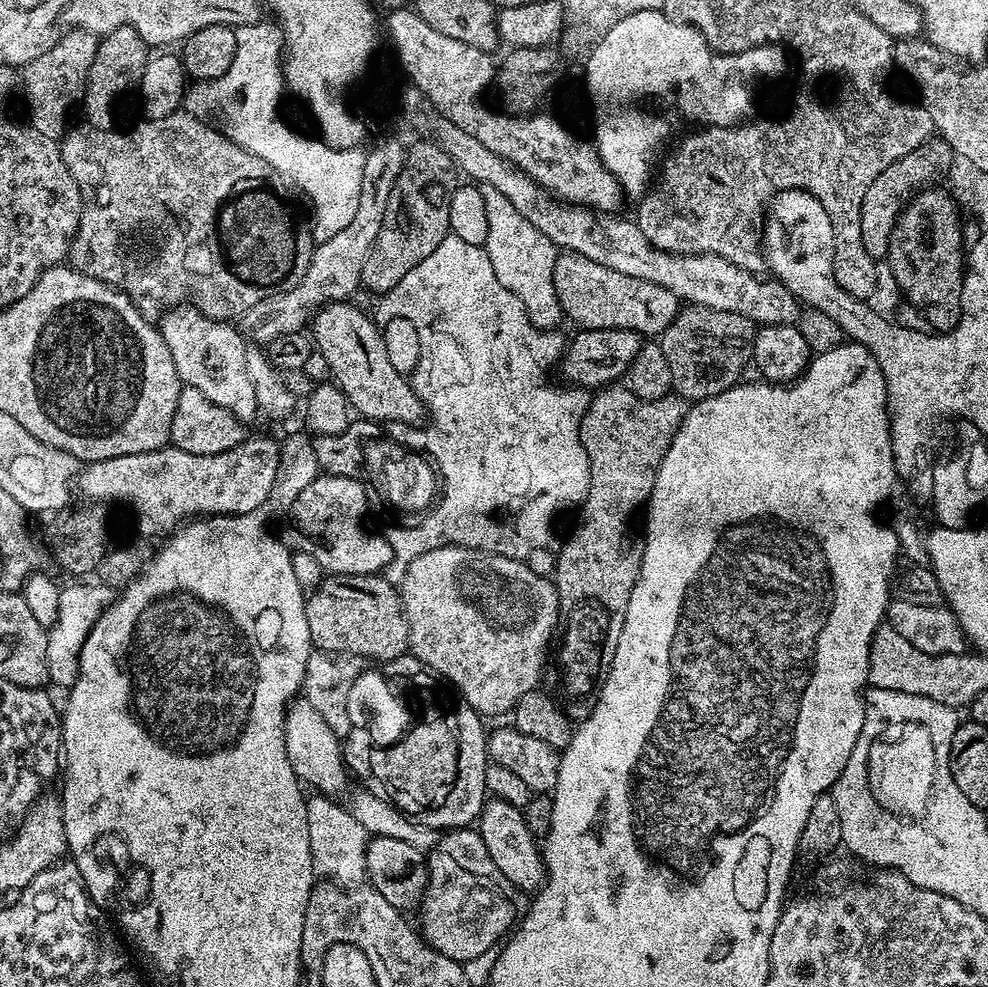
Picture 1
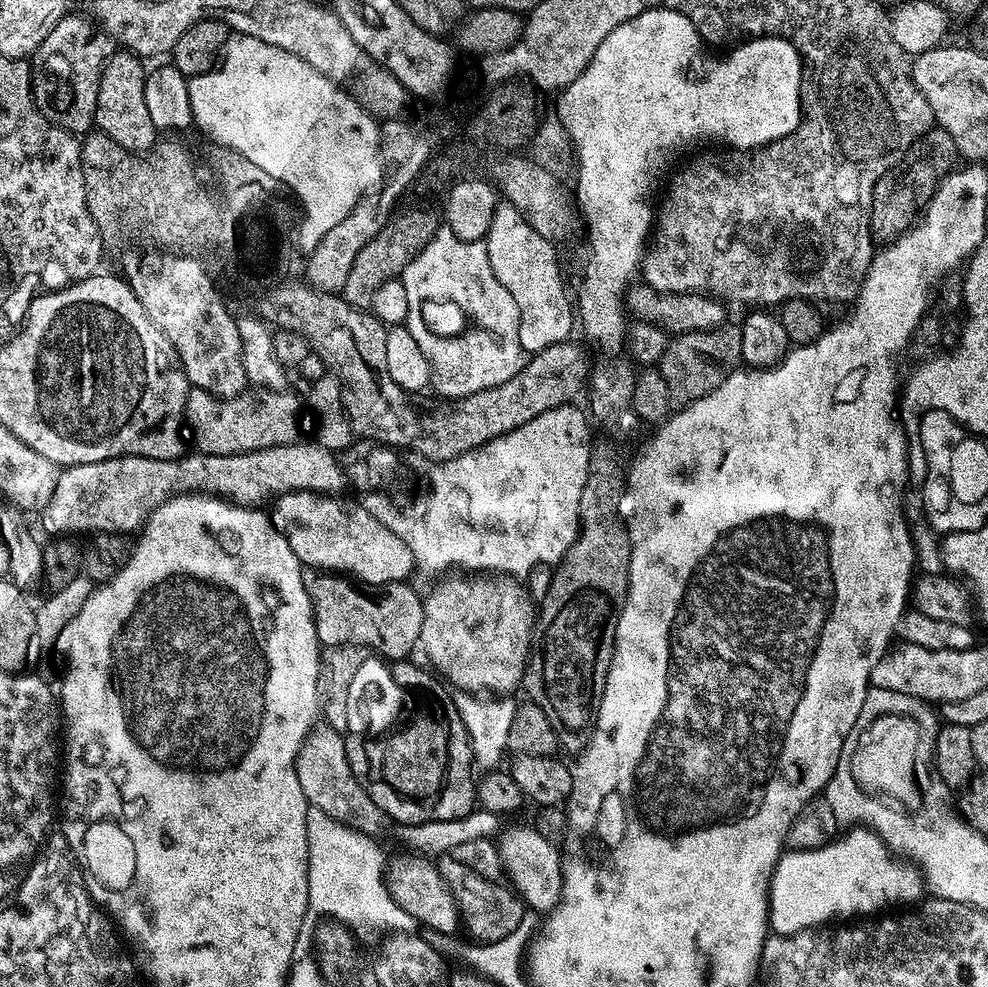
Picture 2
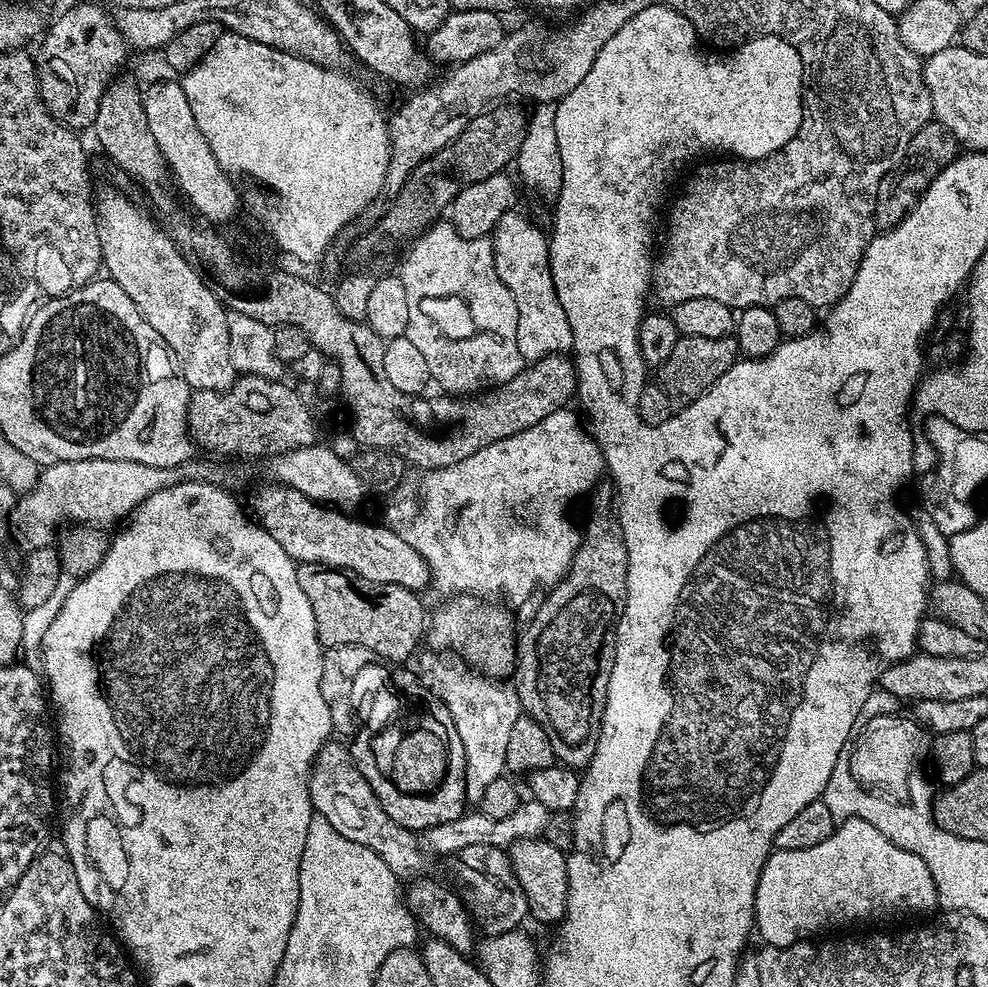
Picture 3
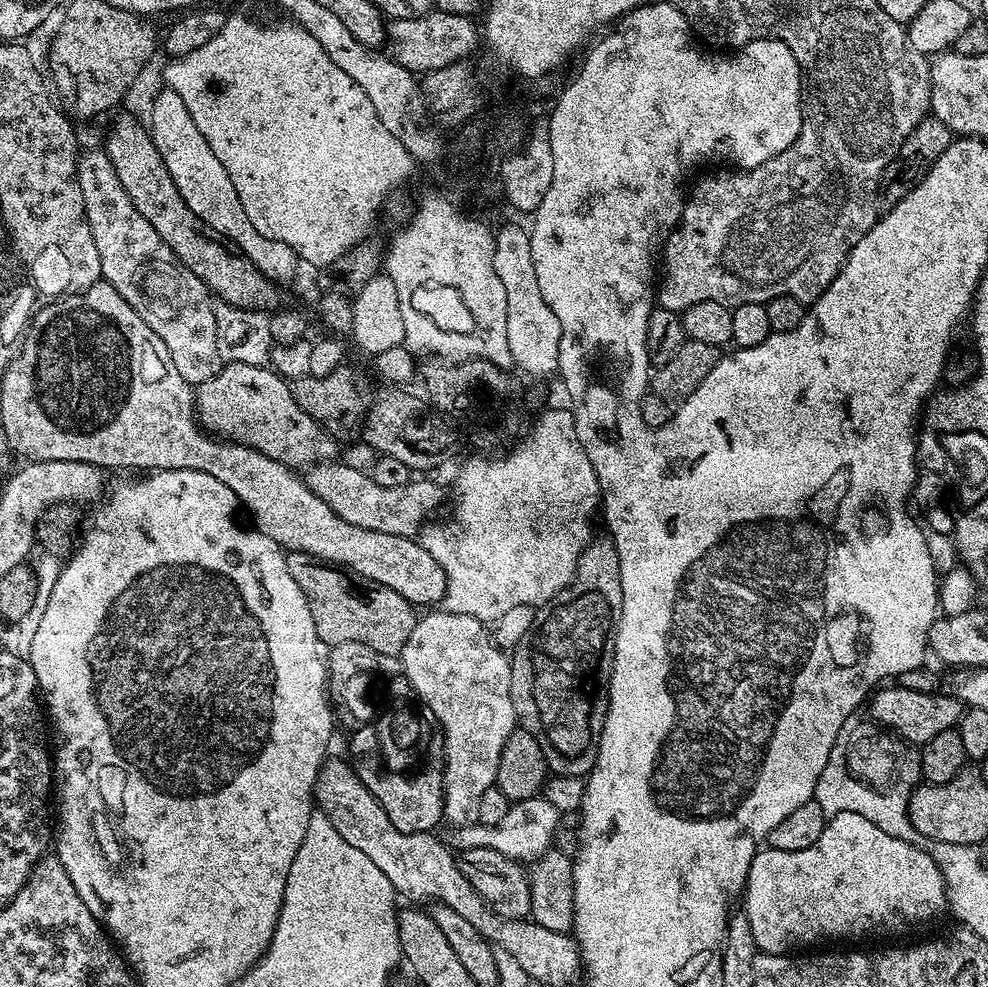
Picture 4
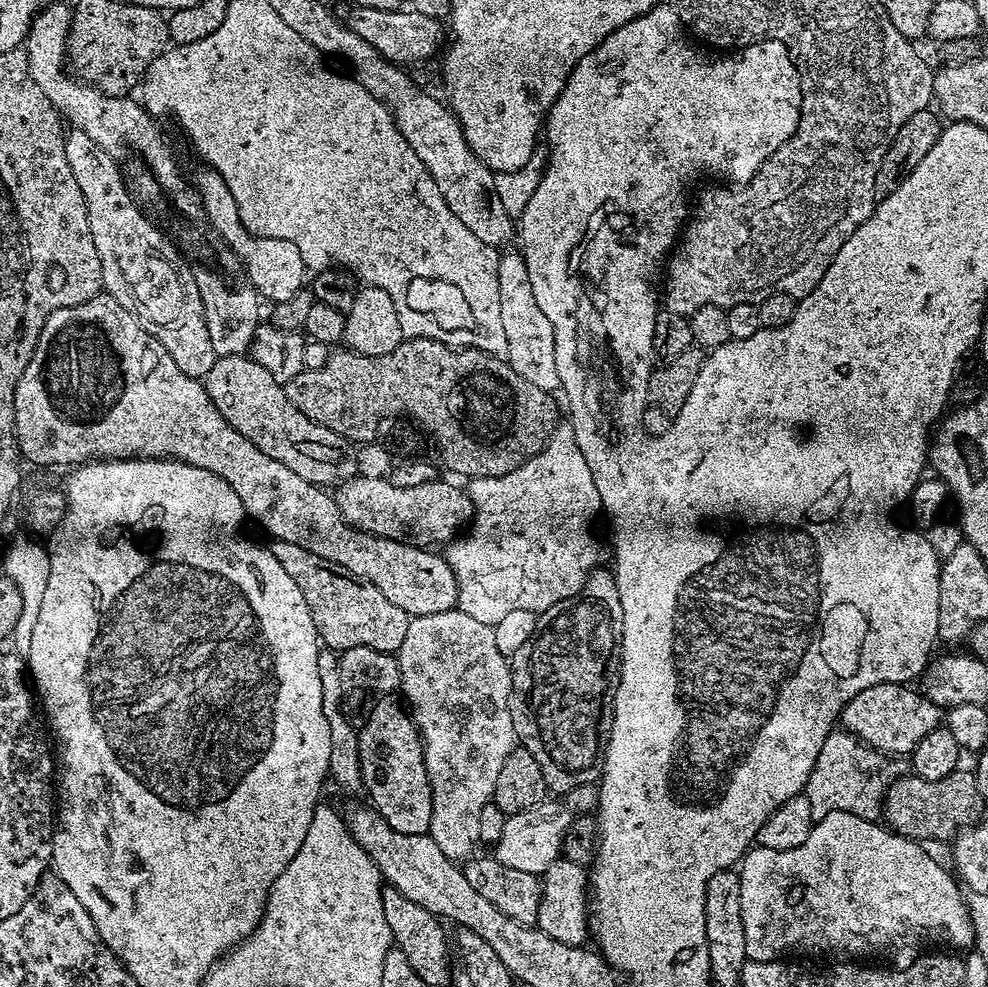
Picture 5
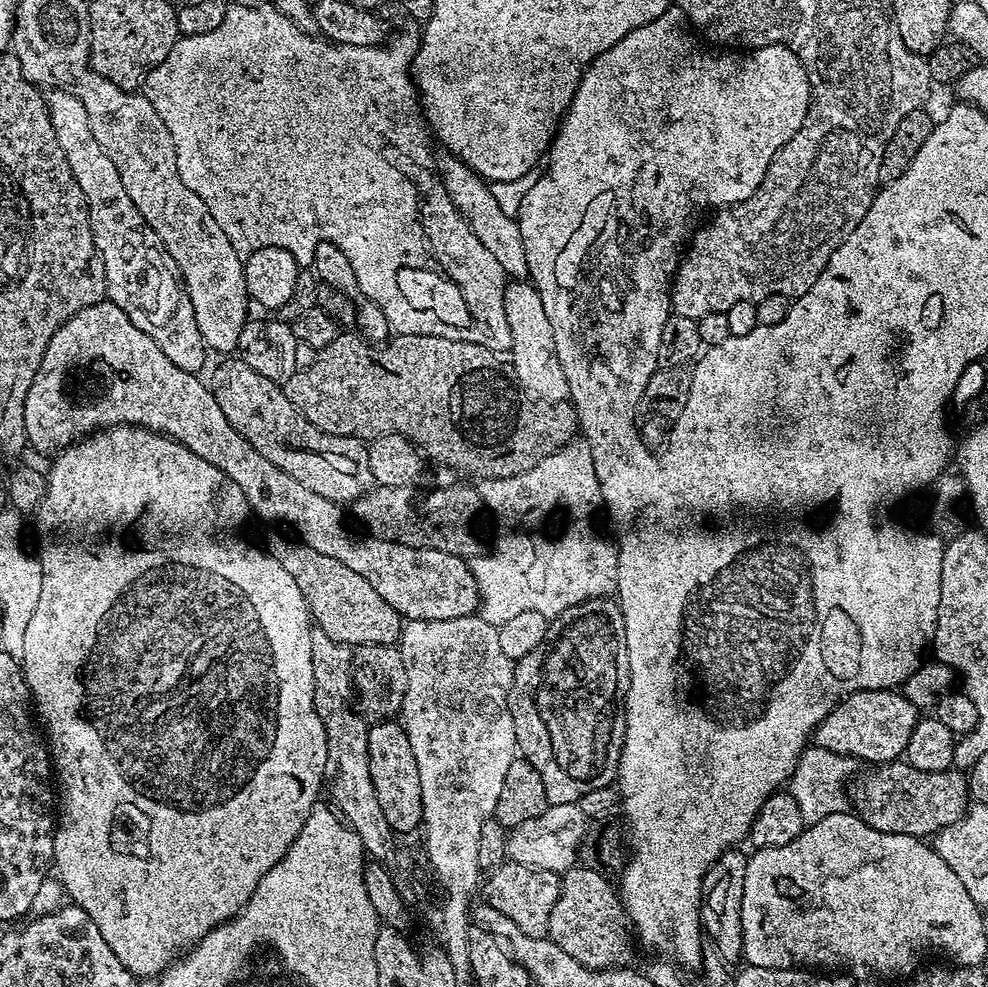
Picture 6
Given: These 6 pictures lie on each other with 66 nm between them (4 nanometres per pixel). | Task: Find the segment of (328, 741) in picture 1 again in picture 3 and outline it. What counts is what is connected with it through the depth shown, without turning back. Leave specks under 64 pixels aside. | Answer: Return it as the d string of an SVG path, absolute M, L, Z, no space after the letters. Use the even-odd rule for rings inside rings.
M328 744L321 752L319 749L315 753L308 774L308 793L315 815L326 818L326 822L330 822L330 826L334 826L344 838L350 838L350 842L358 842L362 846L374 850L374 854L378 854L378 858L382 858L382 862L392 871L393 876L412 878L423 873L420 872L424 868L424 856L420 853L421 841L408 829L395 824L386 814L386 810L382 810L382 802L378 802L374 790L370 790L370 782L366 782L366 778L362 778L362 774L356 768L351 751L345 745L343 748L340 744Z

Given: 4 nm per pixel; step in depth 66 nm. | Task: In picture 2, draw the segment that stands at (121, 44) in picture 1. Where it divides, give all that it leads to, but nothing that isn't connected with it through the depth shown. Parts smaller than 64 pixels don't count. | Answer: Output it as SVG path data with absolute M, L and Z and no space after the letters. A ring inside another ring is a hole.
M120 50L107 57L100 73L100 83L94 92L96 106L95 127L99 135L109 136L118 146L128 152L138 154L144 152L156 140L158 129L150 120L146 110L146 101L143 94L146 68L143 68L141 57L129 50Z

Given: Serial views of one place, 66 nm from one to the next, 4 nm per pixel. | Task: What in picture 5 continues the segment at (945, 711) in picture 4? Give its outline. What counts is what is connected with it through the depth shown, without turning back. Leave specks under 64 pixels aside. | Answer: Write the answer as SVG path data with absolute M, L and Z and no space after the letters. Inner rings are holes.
M875 684L850 698L850 702L845 704L844 711L840 713L839 723L843 731L850 733L851 736L857 736L863 744L868 744L871 748L876 748L893 758L907 757L916 749L916 744L930 734L930 730L941 727L942 709L923 695L920 690L908 684Z

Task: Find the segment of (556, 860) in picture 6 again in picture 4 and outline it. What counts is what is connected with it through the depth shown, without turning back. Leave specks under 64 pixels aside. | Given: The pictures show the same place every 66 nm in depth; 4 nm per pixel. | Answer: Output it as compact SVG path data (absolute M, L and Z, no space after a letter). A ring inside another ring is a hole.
M532 796L529 799L522 799L511 803L506 812L506 817L502 823L494 826L486 826L479 822L468 824L466 827L458 828L453 831L453 847L457 851L466 849L497 850L504 857L524 864L531 864L538 859L544 852L551 849L554 830L561 820L562 814L556 807L543 796Z

